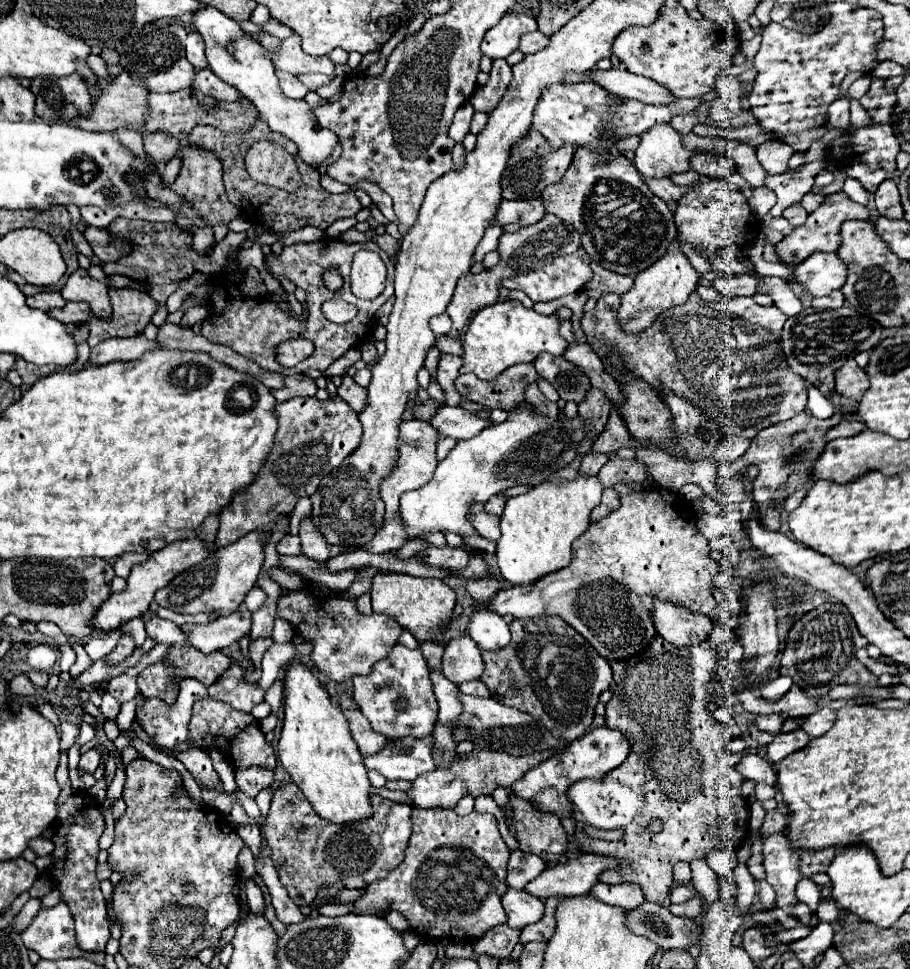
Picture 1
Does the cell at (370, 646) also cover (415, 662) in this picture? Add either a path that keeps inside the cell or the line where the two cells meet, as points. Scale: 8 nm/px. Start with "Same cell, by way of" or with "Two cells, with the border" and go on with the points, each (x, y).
Two cells, with the border (349, 683), (355, 675), (369, 674), (372, 671), (373, 665), (380, 660), (384, 660), (391, 652), (391, 649), (398, 643)

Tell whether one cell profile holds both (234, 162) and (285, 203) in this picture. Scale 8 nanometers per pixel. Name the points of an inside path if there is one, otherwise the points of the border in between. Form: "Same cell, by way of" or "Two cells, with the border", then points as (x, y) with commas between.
Same cell, by way of (242, 187), (278, 195)

